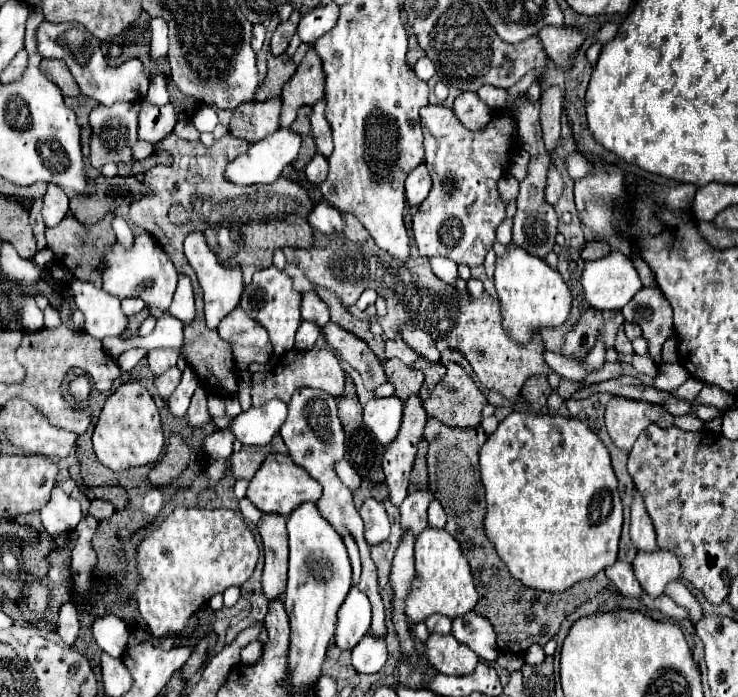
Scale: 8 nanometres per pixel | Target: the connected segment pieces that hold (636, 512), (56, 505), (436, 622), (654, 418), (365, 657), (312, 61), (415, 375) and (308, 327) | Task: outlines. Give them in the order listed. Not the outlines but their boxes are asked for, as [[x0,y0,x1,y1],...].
[[630,490,656,550],[40,486,82,534],[426,616,452,634],[606,396,674,452],[352,636,386,674],[280,48,324,128],[384,358,424,402],[296,322,320,350]]

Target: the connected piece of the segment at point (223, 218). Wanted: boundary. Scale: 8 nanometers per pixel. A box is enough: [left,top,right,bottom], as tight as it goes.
[130,134,314,298]

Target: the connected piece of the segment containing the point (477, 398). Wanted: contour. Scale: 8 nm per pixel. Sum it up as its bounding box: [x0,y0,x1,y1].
[422,364,488,428]

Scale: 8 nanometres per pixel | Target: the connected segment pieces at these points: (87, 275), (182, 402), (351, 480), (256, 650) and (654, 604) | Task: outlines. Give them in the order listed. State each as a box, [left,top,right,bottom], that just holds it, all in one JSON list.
[[46,214,116,288],[168,366,198,418],[334,460,360,490],[240,640,262,664],[642,596,688,620]]

